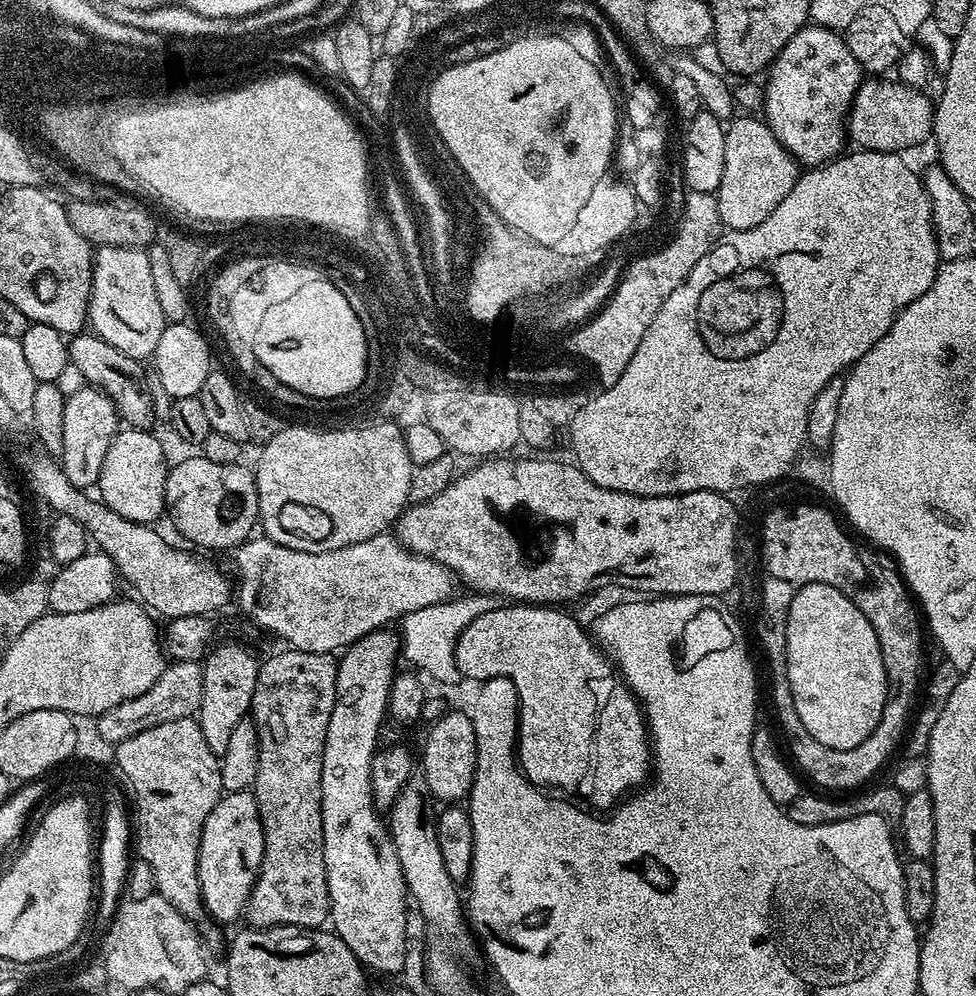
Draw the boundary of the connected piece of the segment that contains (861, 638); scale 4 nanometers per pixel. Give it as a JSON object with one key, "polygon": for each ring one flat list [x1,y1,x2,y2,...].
{"polygon":[[804,584,793,591,790,610,786,618,786,662,788,663,790,690,794,694,794,710,798,710,798,718,802,718,802,726,806,726,806,730,812,737,818,742,822,742,822,746,830,746,834,750,850,750,862,742,866,742,868,735,878,726,882,712,888,704,890,685,886,666,882,662,882,650,878,642,878,634,874,630,874,626,870,626,866,614,862,614,862,610,856,605,855,599,847,591,825,584]]}

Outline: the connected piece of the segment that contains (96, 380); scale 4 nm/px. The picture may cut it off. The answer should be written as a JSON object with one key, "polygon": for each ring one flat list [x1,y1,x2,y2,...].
{"polygon":[[88,330,73,335,68,340,68,359,82,370,91,387,100,389,112,399,119,419,125,425,142,429,151,425,148,423,152,420,152,396,132,377,139,374,141,361,122,354,122,350,110,346,110,342]]}

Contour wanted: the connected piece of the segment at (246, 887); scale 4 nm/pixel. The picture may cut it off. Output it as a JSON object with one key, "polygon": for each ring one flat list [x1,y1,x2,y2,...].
{"polygon":[[251,791,229,792,210,810,198,850,198,882,205,913,221,925,245,915,256,876,264,861,264,827,255,795]]}

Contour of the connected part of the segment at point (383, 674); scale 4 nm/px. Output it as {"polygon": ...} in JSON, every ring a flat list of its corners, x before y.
{"polygon":[[377,630,366,634,339,657,336,665,336,701,330,714,330,726,326,726,326,742,322,750,320,805,326,882,332,903,331,927,342,938,342,942,350,946,350,950,365,969,373,968,384,976,396,978,403,970,403,955,408,942,406,922,410,911,410,893,389,829,385,821,384,824,380,821,381,813,372,798,372,760,381,743,380,727,388,716,388,695,392,689,392,679,398,675,396,656,398,660,400,642,395,631,388,631,392,630]]}

